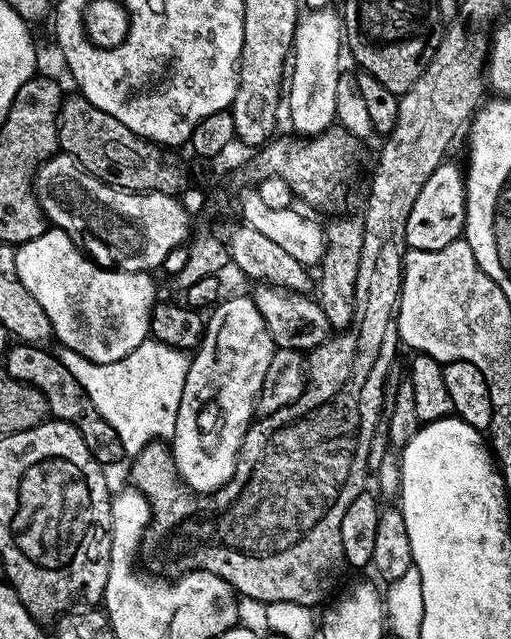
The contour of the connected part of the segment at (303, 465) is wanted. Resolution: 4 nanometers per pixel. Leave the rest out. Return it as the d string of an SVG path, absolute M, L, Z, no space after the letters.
M469 38L458 50L453 50L449 54L450 62L434 60L425 69L423 76L415 80L415 84L406 94L400 95L397 99L399 104L399 116L395 122L395 128L384 139L381 146L381 155L377 158L377 171L373 174L373 183L369 186L369 203L365 206L363 213L363 256L359 260L359 280L355 280L354 312L352 325L349 329L334 333L322 346L317 346L307 354L307 385L305 391L287 408L279 408L279 412L266 414L258 417L245 433L245 439L241 445L241 450L237 453L237 463L235 472L227 484L223 484L213 494L198 496L190 492L177 477L177 465L173 463L173 451L164 441L158 440L150 442L141 450L136 451L133 462L133 482L132 485L140 490L141 495L149 502L151 511L151 521L147 527L147 533L143 539L144 545L149 546L149 554L157 562L166 562L169 566L174 566L177 572L188 572L191 570L206 570L215 576L219 576L224 582L229 583L234 591L246 594L253 602L268 604L271 602L286 602L287 604L299 604L317 608L322 605L334 593L333 585L337 582L337 577L341 574L341 569L346 569L347 563L343 552L343 536L341 535L341 525L343 515L347 512L351 500L359 496L366 489L365 477L371 474L368 464L368 456L371 452L372 438L375 436L377 422L383 418L381 405L386 405L385 381L389 378L389 369L393 366L393 361L397 358L397 346L399 339L397 336L397 305L401 299L401 281L405 271L405 225L407 216L411 216L411 207L419 197L419 192L423 184L427 184L427 176L439 168L439 164L446 161L449 145L457 138L457 133L466 129L467 123L476 115L482 105L483 97L481 93L487 90L487 78L483 73L483 67L487 62L487 42L481 38Z

